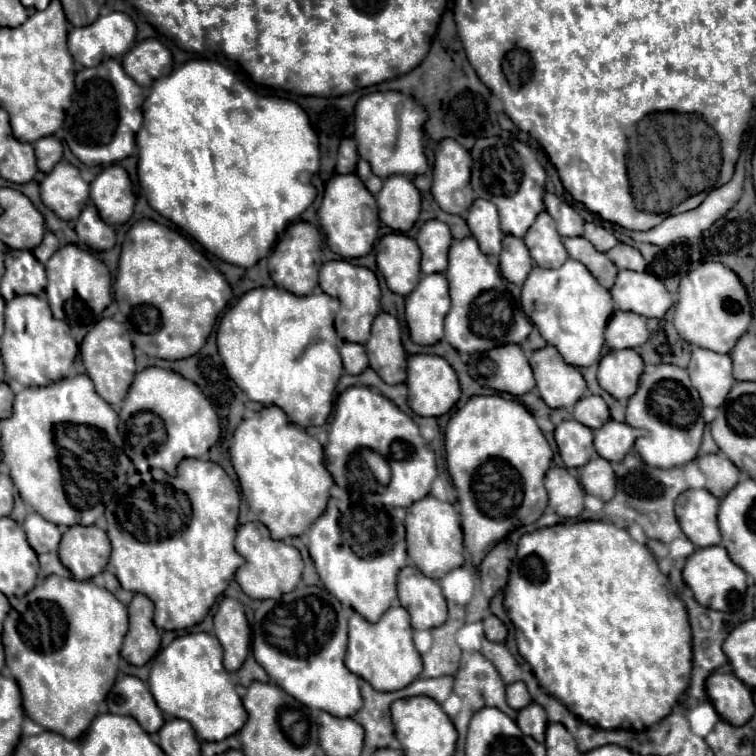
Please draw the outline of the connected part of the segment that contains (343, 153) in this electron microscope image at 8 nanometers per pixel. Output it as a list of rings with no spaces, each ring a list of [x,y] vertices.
[[[343,139],[339,145],[339,157],[337,157],[337,173],[355,173],[357,167],[357,147],[355,139]]]

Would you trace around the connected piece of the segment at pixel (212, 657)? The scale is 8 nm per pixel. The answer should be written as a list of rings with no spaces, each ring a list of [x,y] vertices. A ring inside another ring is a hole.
[[[187,633],[161,649],[151,665],[149,689],[163,713],[187,719],[203,741],[223,741],[235,735],[247,721],[235,683],[223,667],[223,647],[211,633]]]

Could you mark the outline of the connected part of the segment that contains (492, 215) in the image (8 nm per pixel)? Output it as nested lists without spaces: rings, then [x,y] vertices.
[[[477,199],[467,213],[467,225],[485,255],[501,253],[503,231],[499,227],[497,207],[491,201]]]

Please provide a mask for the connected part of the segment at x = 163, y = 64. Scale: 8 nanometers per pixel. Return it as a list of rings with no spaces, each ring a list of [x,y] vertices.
[[[145,39],[137,43],[125,57],[123,69],[129,77],[133,77],[141,87],[149,87],[157,75],[169,75],[173,67],[171,51],[157,39]]]

